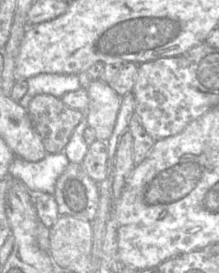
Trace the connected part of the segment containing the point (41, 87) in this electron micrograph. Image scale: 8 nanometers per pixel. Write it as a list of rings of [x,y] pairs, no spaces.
[[[41,73],[27,79],[28,90],[18,101],[27,111],[29,102],[38,94],[50,94],[57,98],[81,88],[79,74]]]

